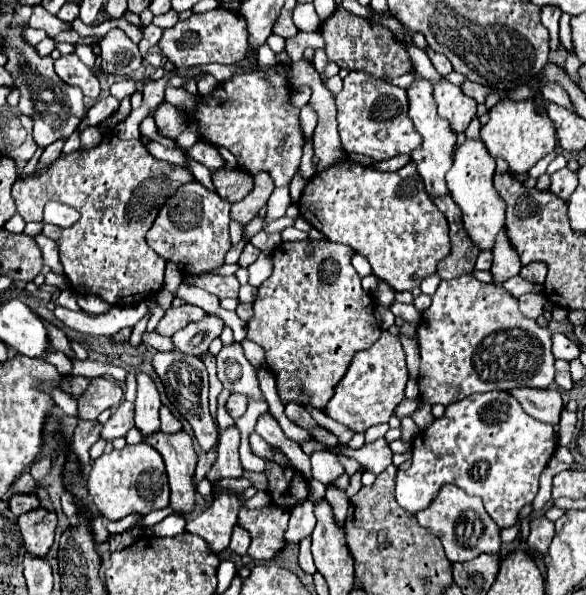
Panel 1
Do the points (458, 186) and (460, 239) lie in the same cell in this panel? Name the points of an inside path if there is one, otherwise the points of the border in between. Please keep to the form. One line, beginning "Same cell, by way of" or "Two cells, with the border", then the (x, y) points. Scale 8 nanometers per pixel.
Two cells, with the border (450, 195), (461, 209), (462, 219), (469, 236), (482, 251)

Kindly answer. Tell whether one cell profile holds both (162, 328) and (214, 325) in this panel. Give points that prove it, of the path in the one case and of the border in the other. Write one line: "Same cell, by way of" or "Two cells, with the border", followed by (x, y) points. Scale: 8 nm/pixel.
Two cells, with the border (172, 337), (175, 332), (185, 328), (192, 321), (204, 320), (208, 314)

